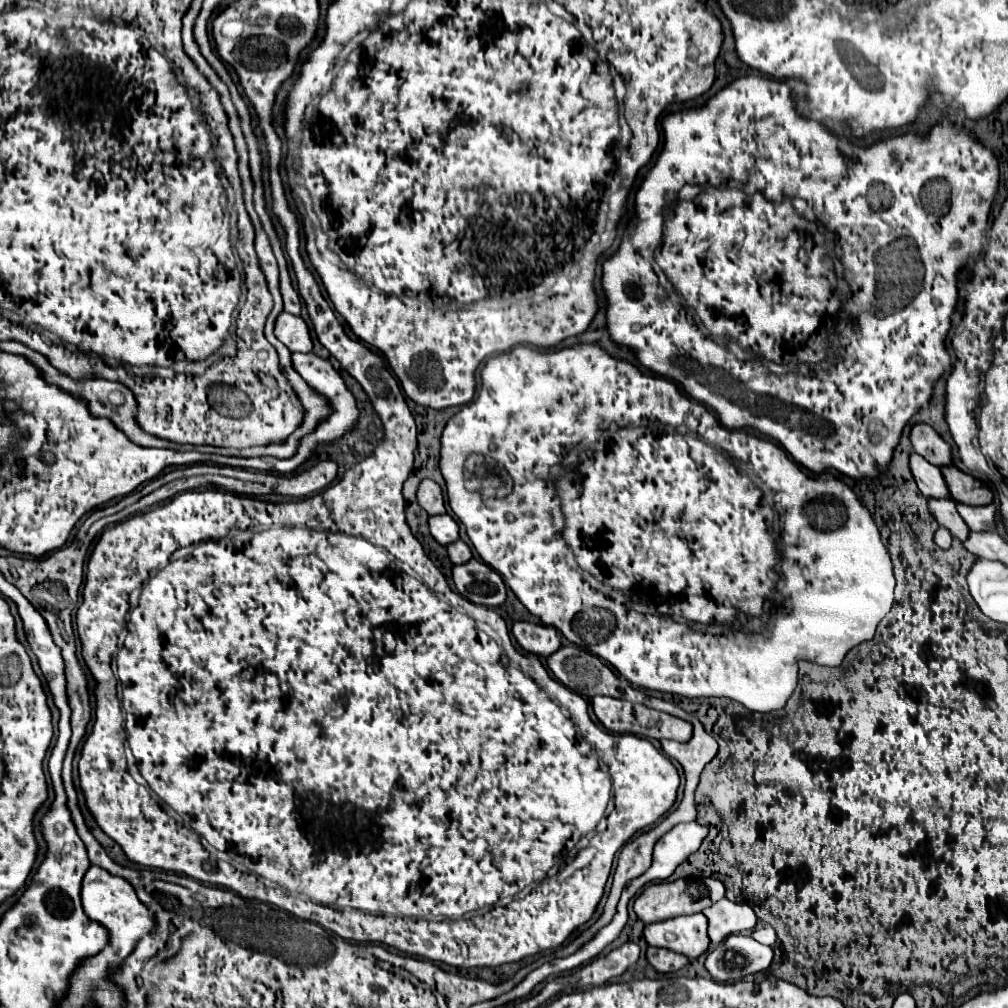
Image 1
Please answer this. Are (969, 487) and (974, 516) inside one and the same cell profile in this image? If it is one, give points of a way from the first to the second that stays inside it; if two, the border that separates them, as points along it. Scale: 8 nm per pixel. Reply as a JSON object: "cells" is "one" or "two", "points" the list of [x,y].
{"cells":"two","points":[[957,502],[973,506],[984,506],[993,504]]}

